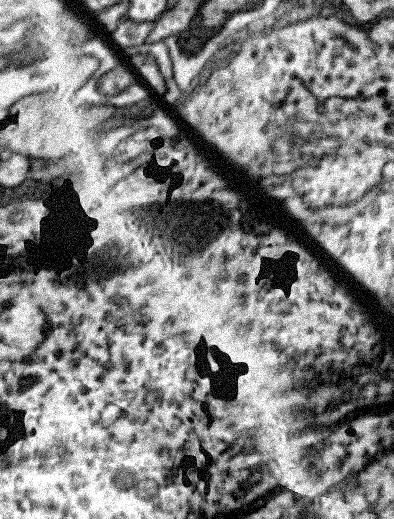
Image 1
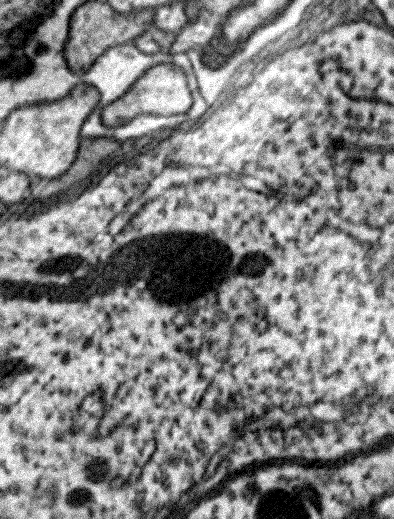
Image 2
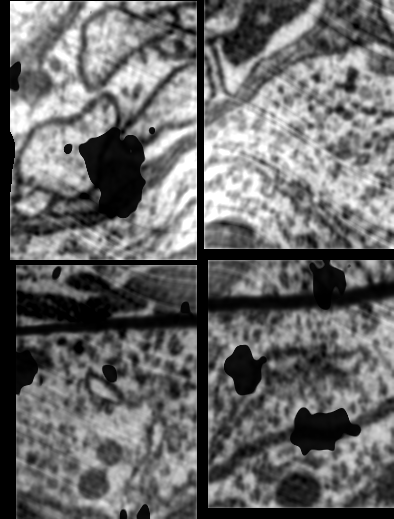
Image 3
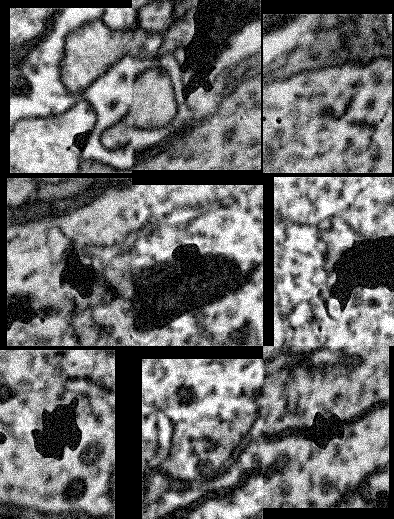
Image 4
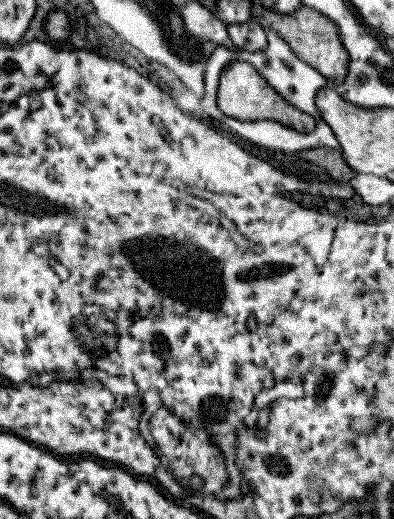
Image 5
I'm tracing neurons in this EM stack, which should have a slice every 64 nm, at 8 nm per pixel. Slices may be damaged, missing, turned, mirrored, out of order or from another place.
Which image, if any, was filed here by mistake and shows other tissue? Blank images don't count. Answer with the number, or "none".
none

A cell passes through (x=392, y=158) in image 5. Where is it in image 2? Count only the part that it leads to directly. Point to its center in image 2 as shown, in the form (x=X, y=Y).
(x=42, y=142)

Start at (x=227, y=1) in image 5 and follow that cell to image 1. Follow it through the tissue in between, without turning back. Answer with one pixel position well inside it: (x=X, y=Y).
(x=152, y=4)

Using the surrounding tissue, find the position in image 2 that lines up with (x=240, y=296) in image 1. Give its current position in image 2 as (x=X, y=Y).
(x=242, y=333)

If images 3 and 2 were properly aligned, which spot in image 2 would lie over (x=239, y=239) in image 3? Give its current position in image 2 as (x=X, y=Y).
(x=224, y=256)

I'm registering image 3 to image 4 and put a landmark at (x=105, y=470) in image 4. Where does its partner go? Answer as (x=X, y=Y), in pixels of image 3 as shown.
(x=126, y=469)

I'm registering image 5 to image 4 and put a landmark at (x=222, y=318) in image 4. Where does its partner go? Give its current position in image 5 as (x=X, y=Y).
(x=173, y=322)

